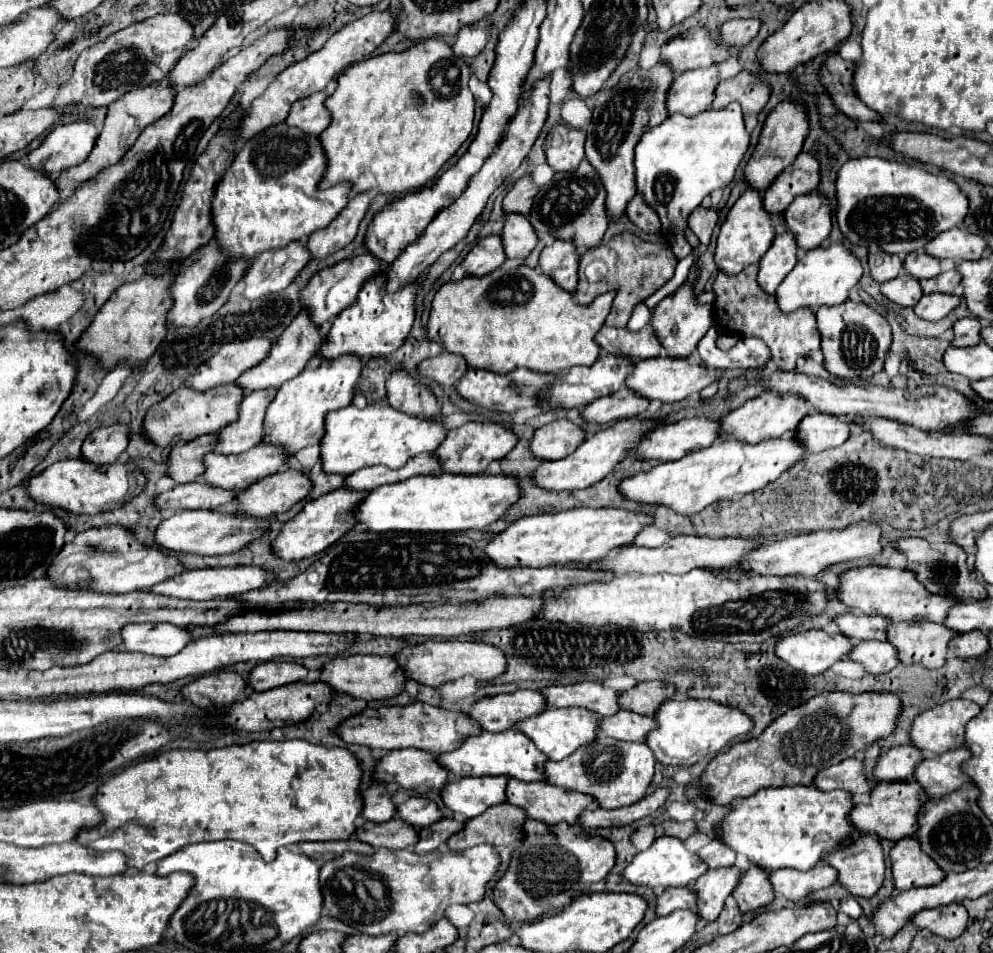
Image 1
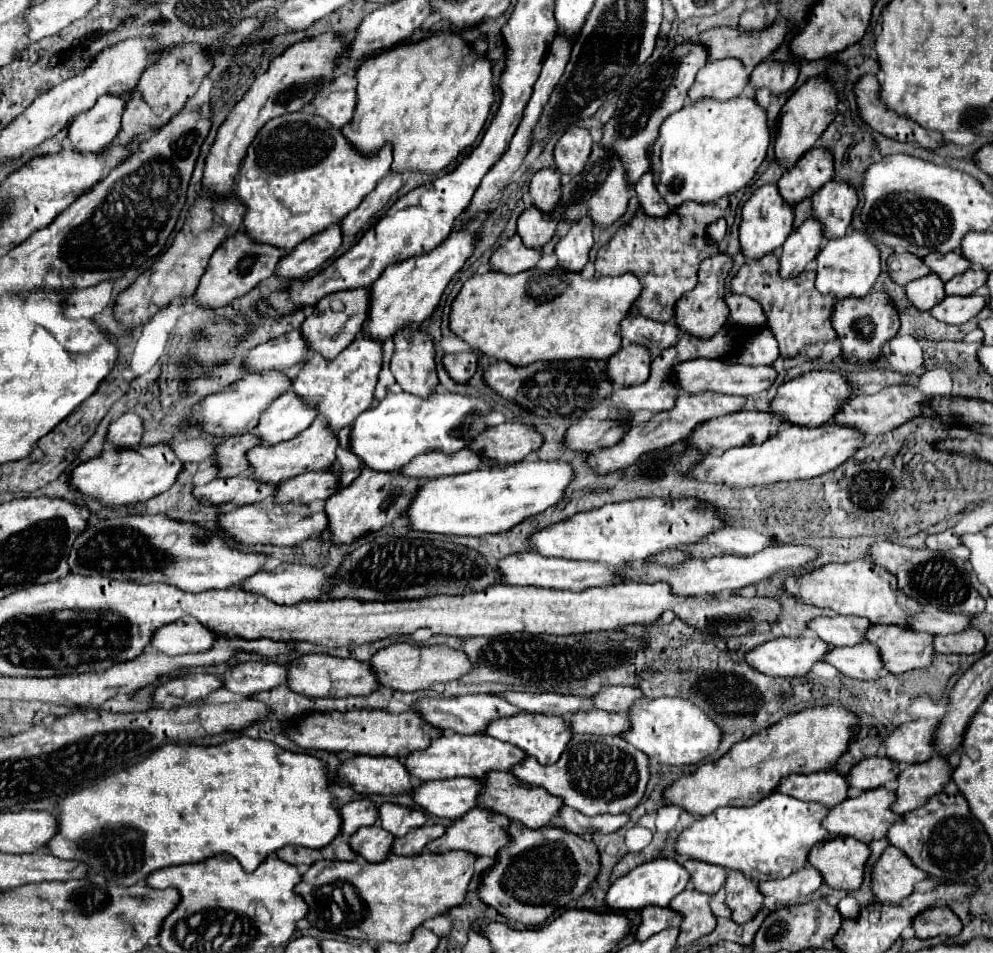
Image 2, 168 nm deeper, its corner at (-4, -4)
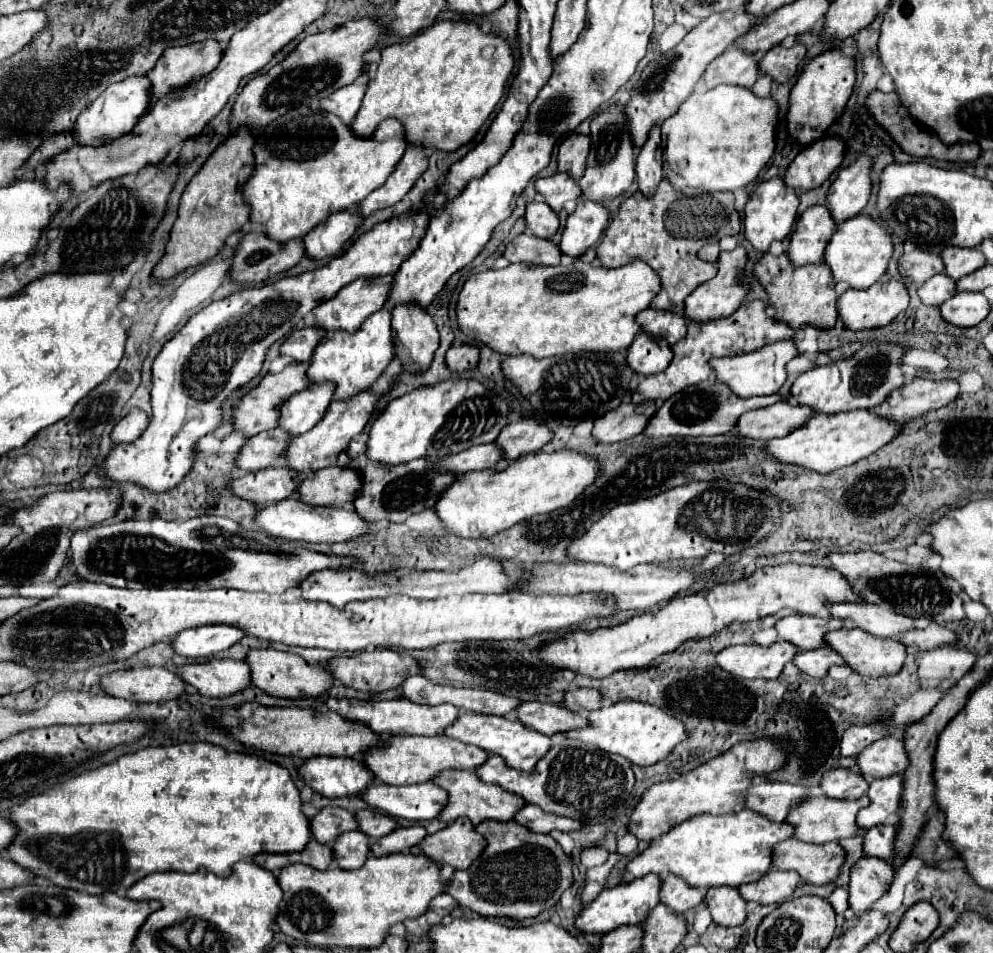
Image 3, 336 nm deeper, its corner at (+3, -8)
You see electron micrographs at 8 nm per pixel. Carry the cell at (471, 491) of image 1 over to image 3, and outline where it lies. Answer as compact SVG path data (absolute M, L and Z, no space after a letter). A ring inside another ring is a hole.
M575 451L529 453L515 461L499 461L495 469L459 475L457 481L441 493L433 511L449 533L463 539L487 539L523 519L567 507L595 481L597 471L595 461Z

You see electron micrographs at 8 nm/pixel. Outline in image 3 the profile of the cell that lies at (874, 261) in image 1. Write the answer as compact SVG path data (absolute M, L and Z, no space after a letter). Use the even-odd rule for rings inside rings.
M911 251L911 253L903 253L899 259L899 275L921 285L925 283L929 277L937 275L943 271L943 263L939 259L939 255L931 255L925 251Z

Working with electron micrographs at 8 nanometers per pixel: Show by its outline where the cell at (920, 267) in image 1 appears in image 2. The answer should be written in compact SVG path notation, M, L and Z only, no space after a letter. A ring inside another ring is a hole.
M958 251L930 253L924 257L924 261L926 261L926 265L930 265L932 273L936 273L942 281L950 281L952 277L956 277L972 267L972 263Z

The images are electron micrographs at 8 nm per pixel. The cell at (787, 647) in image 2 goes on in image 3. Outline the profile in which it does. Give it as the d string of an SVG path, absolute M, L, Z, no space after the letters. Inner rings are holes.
M777 641L769 647L761 645L733 645L723 649L717 655L717 663L721 669L731 675L745 679L777 679L783 667L793 661L799 649L789 641Z

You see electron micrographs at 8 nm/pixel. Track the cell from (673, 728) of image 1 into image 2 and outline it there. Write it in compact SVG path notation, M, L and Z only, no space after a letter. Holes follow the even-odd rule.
M680 697L640 699L630 707L628 719L630 729L626 729L620 737L662 765L690 765L704 761L718 749L722 737L718 725L714 725L706 713L702 713L690 701L682 701Z

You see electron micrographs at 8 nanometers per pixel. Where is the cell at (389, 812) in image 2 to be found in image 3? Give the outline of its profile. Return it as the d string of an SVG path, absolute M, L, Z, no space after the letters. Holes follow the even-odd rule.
M361 809L355 815L357 815L357 821L359 821L359 829L373 839L385 837L399 827L393 817L383 815L383 813L375 813L373 809Z

